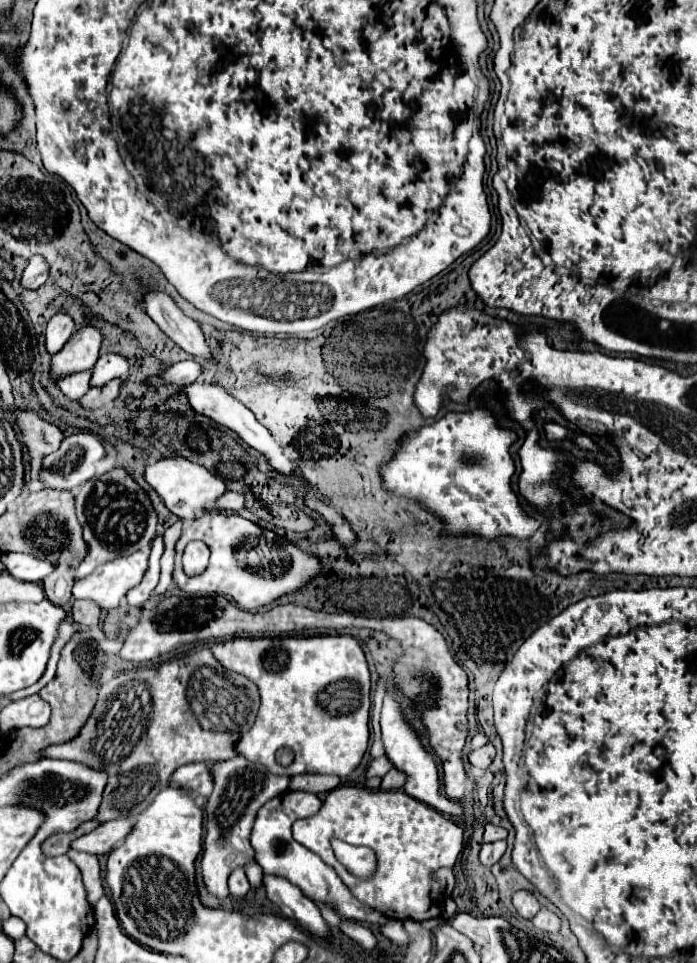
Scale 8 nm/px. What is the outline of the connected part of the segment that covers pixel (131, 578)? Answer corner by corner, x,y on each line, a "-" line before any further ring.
148,549
106,561
104,565
98,565
88,577
76,579
72,595
74,599
96,601
102,609
118,607
120,599
140,583
146,565

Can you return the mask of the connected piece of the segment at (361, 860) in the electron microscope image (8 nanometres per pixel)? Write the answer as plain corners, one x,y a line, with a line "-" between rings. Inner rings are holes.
340,839
332,841
332,849
334,855
338,857
338,861
352,873
358,877
370,877
372,871
376,869
376,857
374,851
368,847
354,847
348,845

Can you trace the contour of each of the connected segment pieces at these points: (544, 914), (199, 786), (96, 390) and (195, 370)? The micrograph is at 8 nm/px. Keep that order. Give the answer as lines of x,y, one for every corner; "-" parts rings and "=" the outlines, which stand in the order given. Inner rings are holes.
542,907
536,913
536,917
532,919
532,923
540,931
548,931
548,933
558,933
560,931
560,917
554,911
550,911
548,907
=
202,761
202,763
188,763
174,771
172,783
188,789
190,793
210,795
212,793
212,765
218,761
=
114,379
102,387
92,387
84,399
80,399
80,405
86,409
98,409
110,401
114,401
118,397
118,391
122,387
120,379
=
188,359
188,361
180,361
172,367
168,367
162,375
150,379
150,385
160,385
160,383
176,383
176,385
188,385
194,383
200,375
202,375
202,365
196,359

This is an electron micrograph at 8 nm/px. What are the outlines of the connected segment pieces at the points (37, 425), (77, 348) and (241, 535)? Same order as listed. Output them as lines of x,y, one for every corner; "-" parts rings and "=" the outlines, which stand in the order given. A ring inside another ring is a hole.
18,411
16,425
20,431
20,441
30,449
30,473
32,477
38,477
44,469
42,460
60,447
64,433
60,427
44,421
36,413
=
92,325
80,327
64,345
60,353
52,357
52,375
62,377
76,371
92,369
100,357
102,331
=
208,509
204,515
196,517
178,539
172,579
184,593
190,593
194,597
224,595
244,611
260,611
262,607
274,605
280,597
300,591
320,573
322,561
316,555
300,549
298,543
282,539
266,527
260,527
258,523
236,513
-
190,541
204,541
210,549
210,565
196,577
188,577
182,571
180,563
182,551

